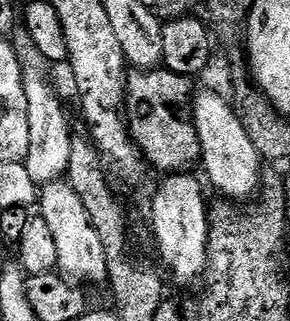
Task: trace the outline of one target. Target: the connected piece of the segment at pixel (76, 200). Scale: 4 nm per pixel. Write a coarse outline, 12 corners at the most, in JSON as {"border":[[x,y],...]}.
{"border":[[47,184],[38,215],[54,236],[59,274],[103,284],[106,249],[76,187]]}

